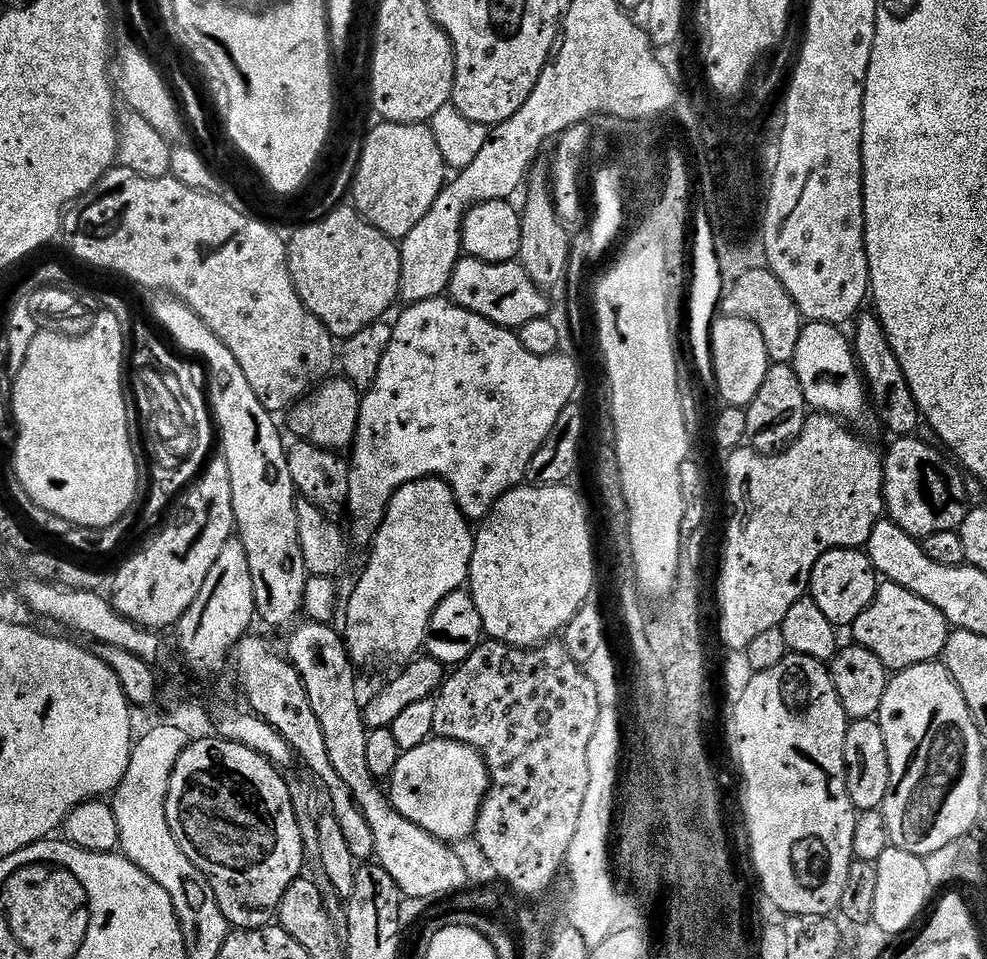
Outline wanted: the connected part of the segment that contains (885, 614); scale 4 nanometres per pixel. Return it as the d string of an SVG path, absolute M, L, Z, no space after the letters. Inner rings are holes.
M881 583L876 597L866 610L850 625L851 639L866 650L878 654L893 673L905 672L910 666L939 661L948 641L950 625L938 606L930 606L926 598L910 594L897 584Z

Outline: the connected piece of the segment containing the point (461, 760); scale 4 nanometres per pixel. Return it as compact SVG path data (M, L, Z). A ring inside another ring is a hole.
M429 738L422 746L400 753L390 777L390 799L414 826L422 826L439 840L457 842L475 833L488 782L488 764L477 748L457 740Z

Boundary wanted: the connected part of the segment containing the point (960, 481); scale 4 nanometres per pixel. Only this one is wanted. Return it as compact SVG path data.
M916 436L893 439L893 444L888 448L888 456L886 452L883 457L884 506L887 519L902 526L906 534L917 538L955 532L968 516L969 481L965 473L935 443L927 444L920 439Z

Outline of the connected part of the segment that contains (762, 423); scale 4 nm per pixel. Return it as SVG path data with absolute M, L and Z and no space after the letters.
M772 364L758 394L754 394L754 402L750 402L746 409L747 443L756 452L783 452L795 442L798 434L802 434L802 426L806 426L809 415L806 394L802 394L802 382L798 382L798 374L791 364Z

